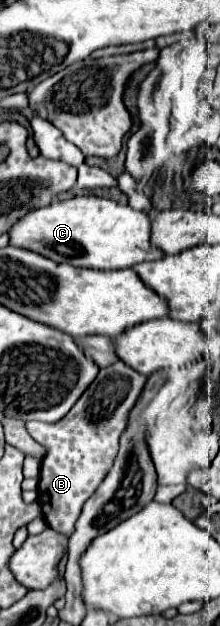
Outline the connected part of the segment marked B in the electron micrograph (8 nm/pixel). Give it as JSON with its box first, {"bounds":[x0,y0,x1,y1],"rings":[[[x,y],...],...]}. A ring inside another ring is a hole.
{"bounds":[26,364,146,536],"rings":[[[110,364],[108,368],[98,372],[96,380],[86,388],[86,392],[62,420],[54,424],[26,422],[28,434],[46,448],[40,470],[38,502],[44,520],[52,530],[64,536],[70,536],[74,532],[74,524],[80,516],[82,504],[92,496],[92,492],[112,468],[120,434],[126,428],[128,412],[136,404],[144,382],[146,378],[126,364]]]}

